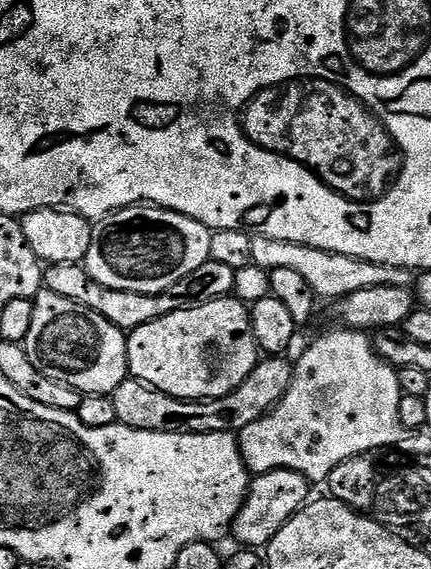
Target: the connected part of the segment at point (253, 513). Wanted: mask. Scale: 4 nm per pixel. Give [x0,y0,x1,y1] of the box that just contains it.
[231,471,310,549]

